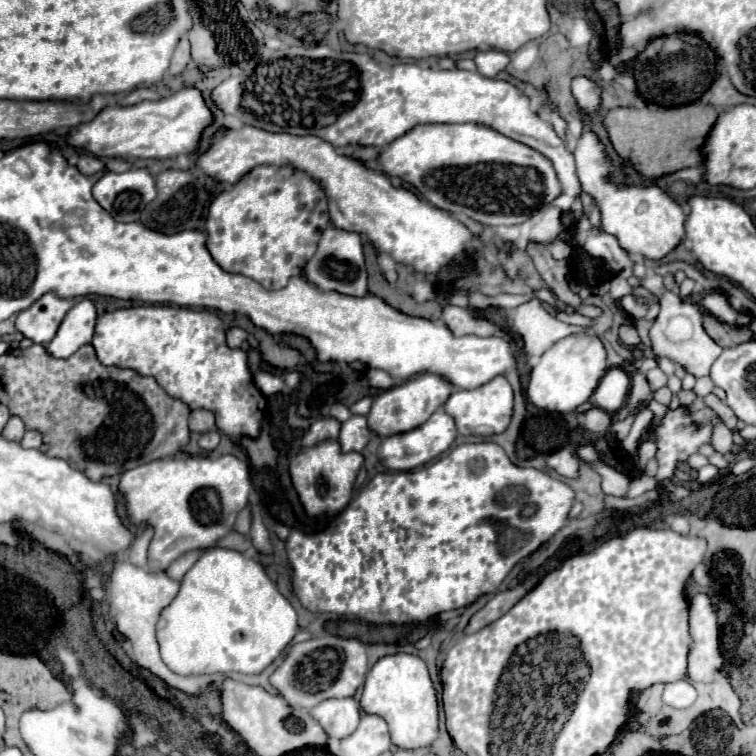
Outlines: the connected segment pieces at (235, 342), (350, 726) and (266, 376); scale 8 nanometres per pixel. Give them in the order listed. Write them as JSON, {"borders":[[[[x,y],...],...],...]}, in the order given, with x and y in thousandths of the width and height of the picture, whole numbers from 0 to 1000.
{"borders":[[[[304,435],[302,443],[299,443],[302,459],[307,459],[307,462],[317,462],[320,454],[325,451],[325,446],[328,446],[328,440],[325,440],[323,435]]],[[[431,925],[418,933],[410,943],[442,978],[466,972],[466,967],[471,967],[476,956],[471,925]]],[[[339,493],[336,496],[336,507],[341,509],[341,515],[349,520],[349,522],[365,522],[376,515],[376,504],[373,499],[365,499],[365,496],[357,496],[357,493]]]]}

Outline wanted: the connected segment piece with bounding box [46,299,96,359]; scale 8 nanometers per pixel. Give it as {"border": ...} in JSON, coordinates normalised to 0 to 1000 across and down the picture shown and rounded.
{"border":[[[108,396],[90,411],[85,425],[79,427],[79,438],[74,438],[71,448],[61,456],[63,467],[74,475],[93,472],[108,456],[119,454],[124,443],[124,427],[127,427],[127,406],[119,396]]]}

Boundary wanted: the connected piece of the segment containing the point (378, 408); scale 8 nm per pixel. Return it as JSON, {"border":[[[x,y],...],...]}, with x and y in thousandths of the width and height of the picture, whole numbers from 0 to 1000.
{"border":[[[571,493],[550,496],[532,509],[505,517],[497,525],[497,530],[487,546],[487,567],[492,573],[497,573],[500,578],[516,578],[524,573],[545,570],[548,565],[556,565],[577,541],[582,541],[587,536],[587,530],[593,528],[593,522],[598,522],[598,517],[601,517],[601,512],[579,496],[571,496]]]}

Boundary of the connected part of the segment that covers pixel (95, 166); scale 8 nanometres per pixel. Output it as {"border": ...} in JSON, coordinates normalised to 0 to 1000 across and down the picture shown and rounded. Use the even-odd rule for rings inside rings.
{"border":[[[108,205],[106,210],[103,210],[103,226],[108,229],[108,231],[124,231],[124,229],[132,229],[132,224],[138,221],[135,218],[135,213],[132,210],[127,210],[127,208],[122,208],[122,205]]]}

